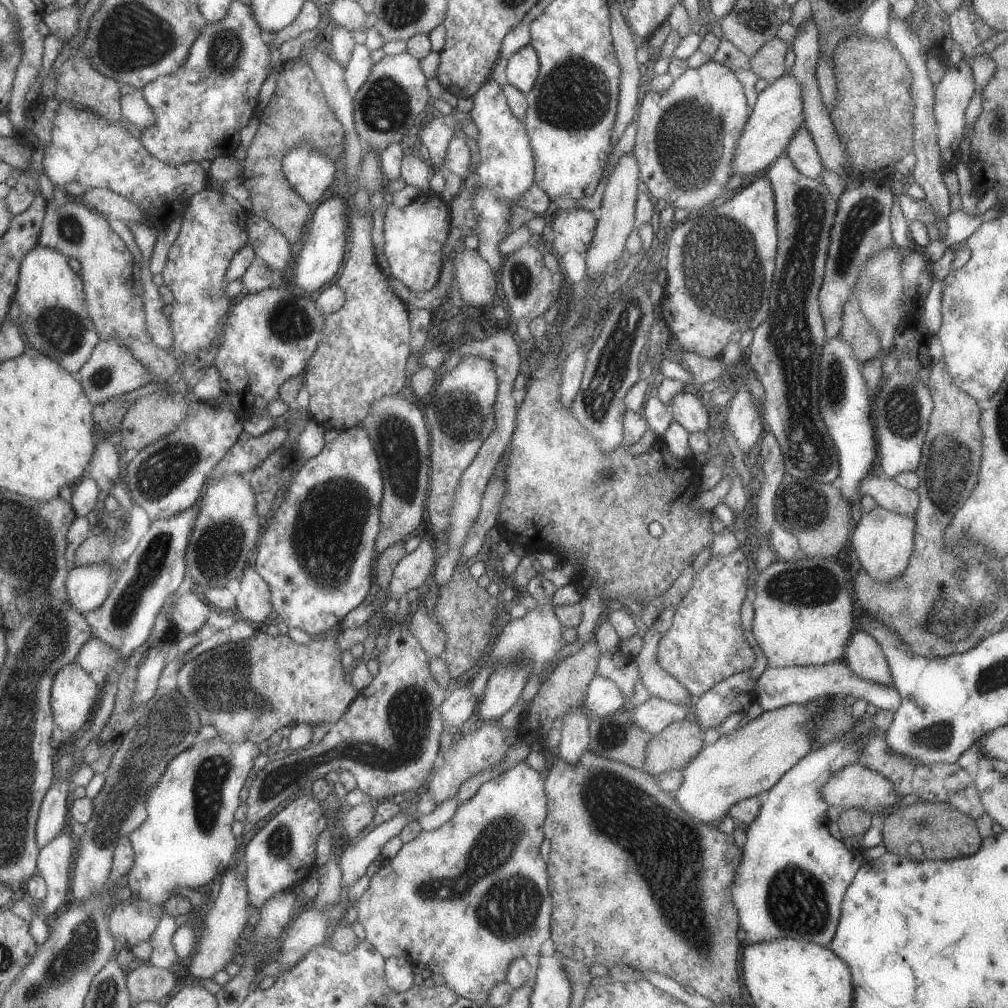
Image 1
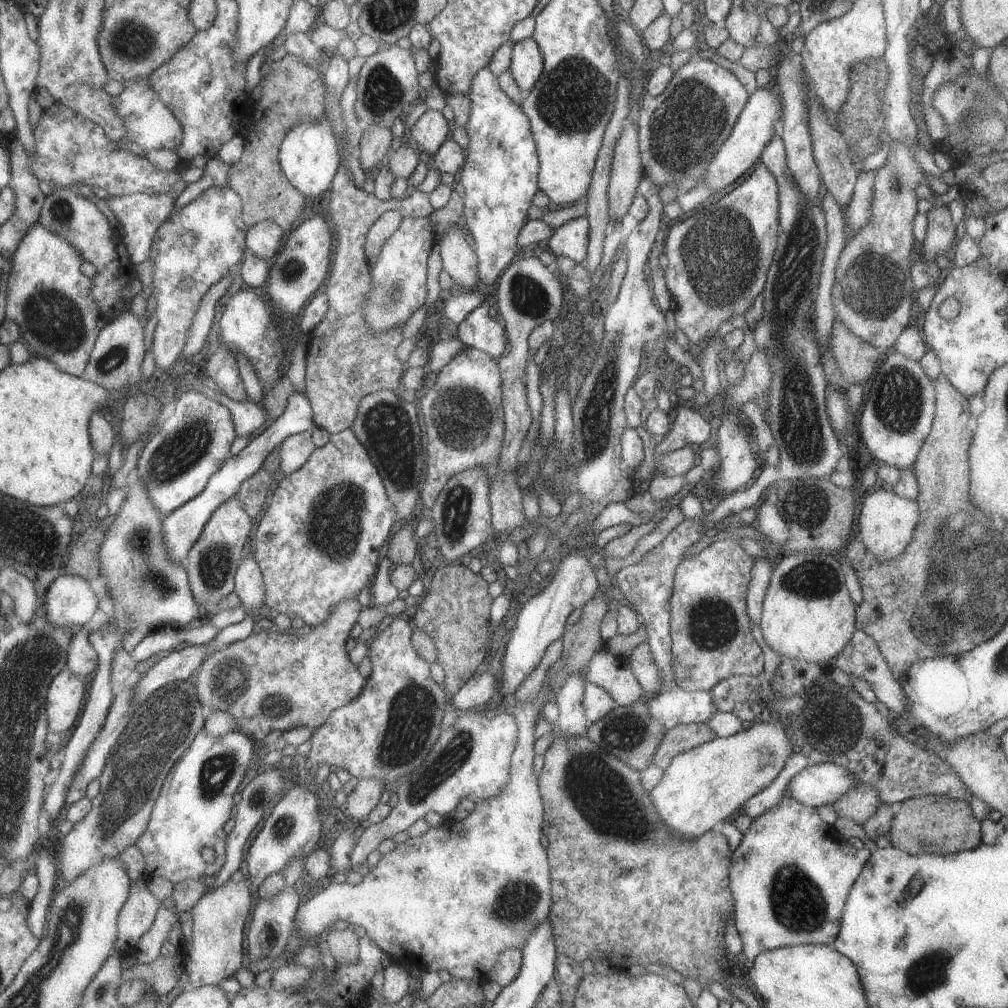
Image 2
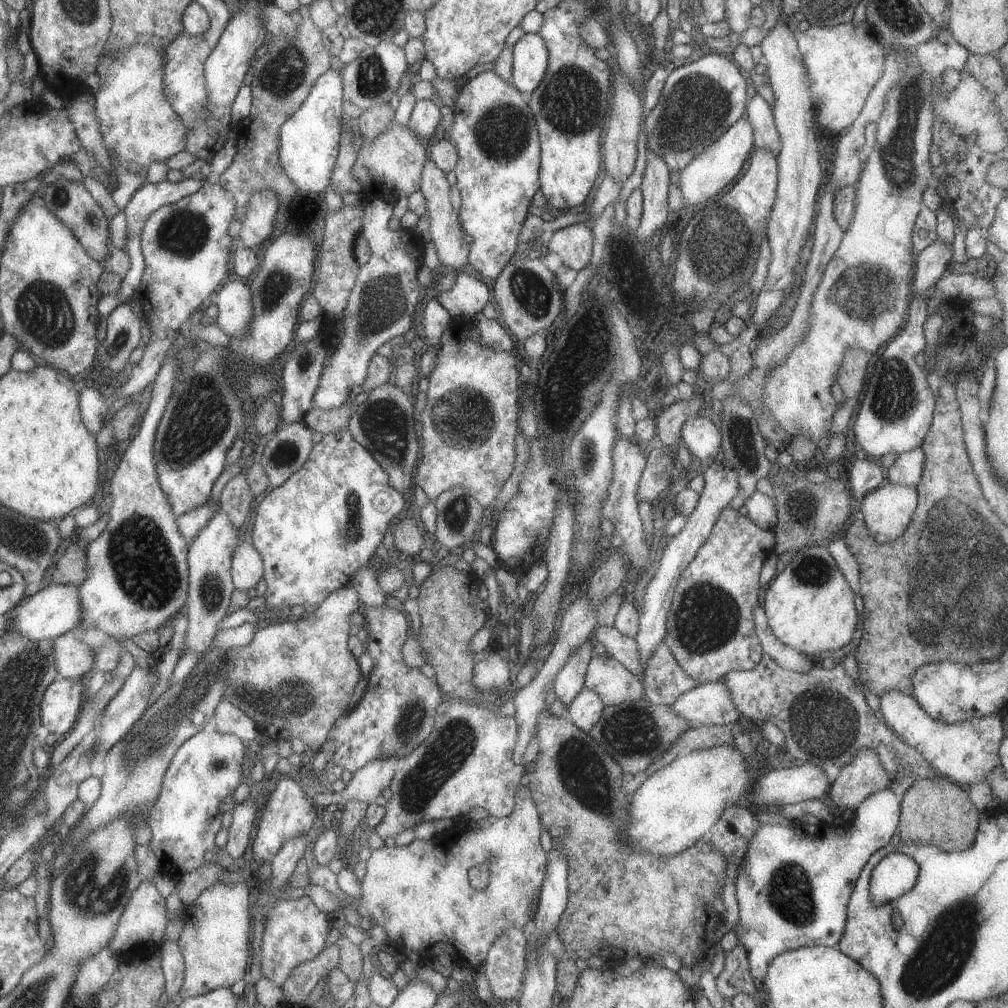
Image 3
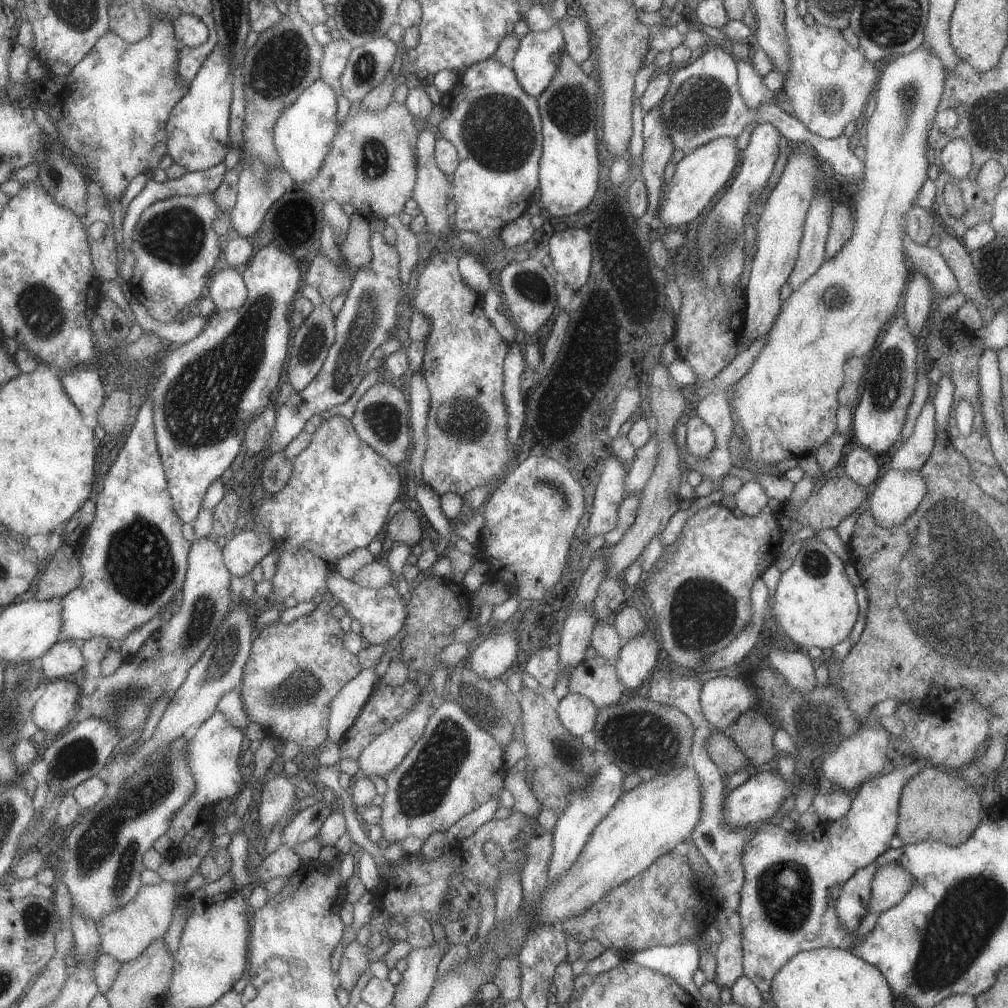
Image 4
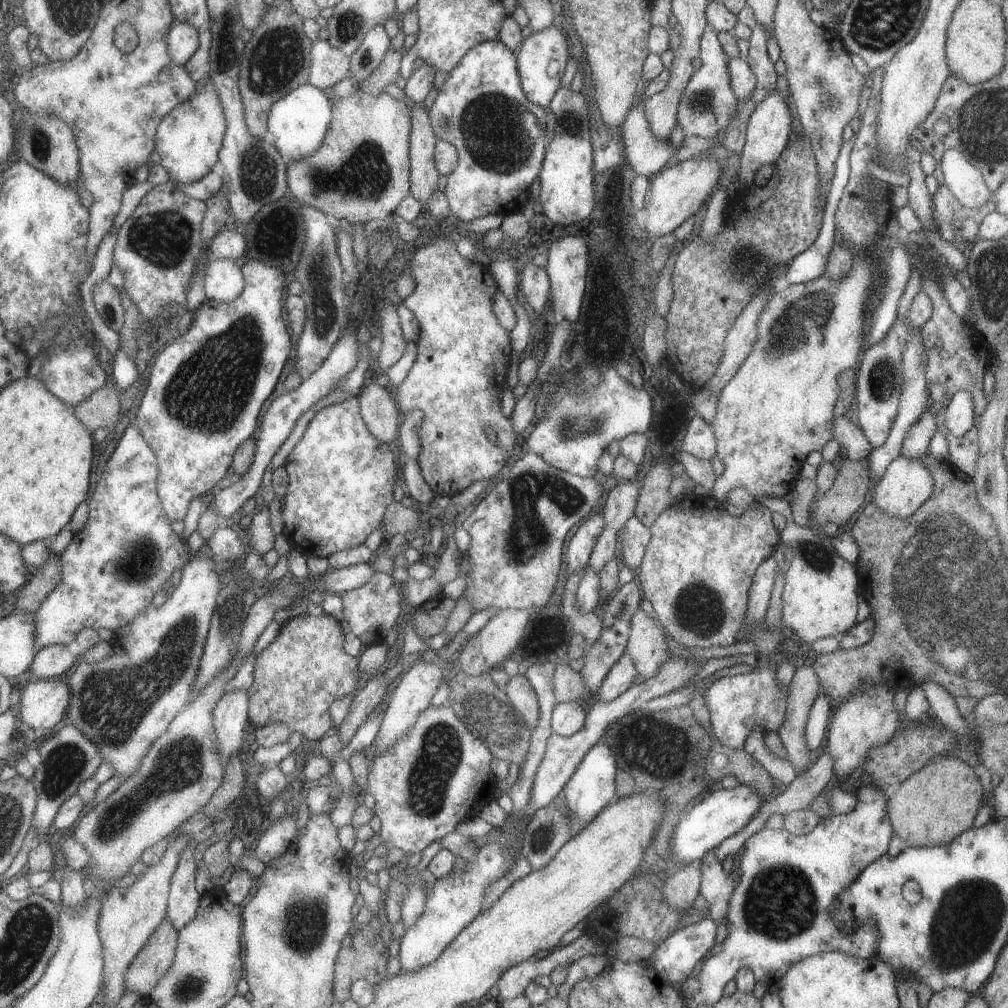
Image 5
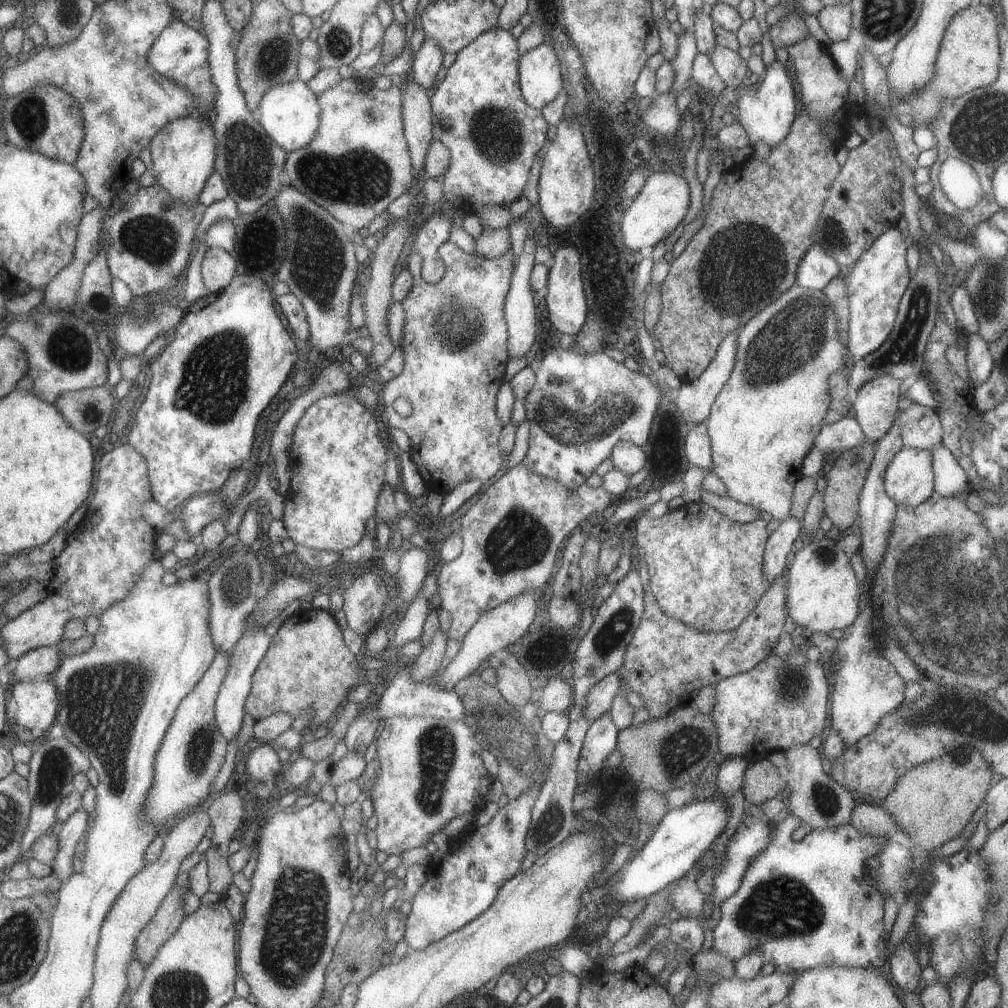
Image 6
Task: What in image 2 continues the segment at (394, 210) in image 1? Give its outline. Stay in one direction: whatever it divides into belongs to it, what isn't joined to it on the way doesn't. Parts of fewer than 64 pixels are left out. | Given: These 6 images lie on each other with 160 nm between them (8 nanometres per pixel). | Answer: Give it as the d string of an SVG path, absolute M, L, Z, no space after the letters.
M406 216L399 230L387 240L380 259L372 267L374 293L364 311L370 327L383 332L403 325L425 301L425 270L433 244L434 222L429 217Z

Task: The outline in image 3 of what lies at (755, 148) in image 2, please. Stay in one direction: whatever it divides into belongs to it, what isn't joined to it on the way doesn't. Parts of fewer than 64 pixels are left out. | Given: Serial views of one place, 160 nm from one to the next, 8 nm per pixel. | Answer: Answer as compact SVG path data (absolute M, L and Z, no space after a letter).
M743 114L731 126L728 126L727 130L714 143L711 143L678 172L678 188L685 206L697 206L710 196L717 194L723 186L739 174L743 162L747 160L747 156L750 155L753 148L753 129Z

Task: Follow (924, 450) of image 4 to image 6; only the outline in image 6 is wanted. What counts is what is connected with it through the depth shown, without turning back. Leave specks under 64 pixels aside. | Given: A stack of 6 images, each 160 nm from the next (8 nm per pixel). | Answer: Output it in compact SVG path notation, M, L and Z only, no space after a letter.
M909 402L897 413L897 420L905 447L931 449L941 444L942 426L933 409Z

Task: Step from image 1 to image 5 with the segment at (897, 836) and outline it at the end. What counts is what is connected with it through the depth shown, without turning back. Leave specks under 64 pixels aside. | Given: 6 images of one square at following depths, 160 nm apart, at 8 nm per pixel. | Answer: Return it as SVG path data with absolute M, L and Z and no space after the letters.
M957 753L943 754L935 762L922 766L891 790L886 804L888 819L893 832L906 842L907 847L946 845L972 827L973 818L983 798L985 798L985 793L981 789L978 774L965 764Z

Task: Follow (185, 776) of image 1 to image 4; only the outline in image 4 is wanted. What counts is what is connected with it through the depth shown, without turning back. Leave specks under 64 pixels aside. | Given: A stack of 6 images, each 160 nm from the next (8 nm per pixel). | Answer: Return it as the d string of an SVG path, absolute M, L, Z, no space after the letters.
M219 710L189 735L189 746L185 747L184 751L187 754L189 770L196 782L196 789L190 796L190 800L174 816L166 835L172 840L173 848L170 857L175 864L181 858L195 854L199 844L207 838L207 834L213 832L211 824L215 820L213 808L216 803L238 795L245 788L243 773L241 774L239 768L239 758L243 750L241 746L245 735L242 730L231 726L226 716Z

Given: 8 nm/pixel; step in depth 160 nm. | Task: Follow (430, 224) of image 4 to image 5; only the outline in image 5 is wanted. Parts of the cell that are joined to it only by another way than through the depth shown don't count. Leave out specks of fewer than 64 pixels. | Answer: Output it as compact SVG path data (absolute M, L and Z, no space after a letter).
M413 103L415 105L412 111L412 129L410 136L410 159L411 159L411 197L418 200L420 204L425 204L430 200L430 196L435 193L437 188L437 166L433 162L433 146L435 146L435 134L431 132L433 128L430 123L430 118L427 118L427 113L421 103Z

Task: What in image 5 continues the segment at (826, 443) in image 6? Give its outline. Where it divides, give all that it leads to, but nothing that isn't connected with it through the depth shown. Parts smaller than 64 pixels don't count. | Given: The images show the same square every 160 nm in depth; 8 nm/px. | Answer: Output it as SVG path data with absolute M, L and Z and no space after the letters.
M852 415L834 417L832 438L838 442L844 458L850 461L867 459L872 451L872 446L856 425Z

